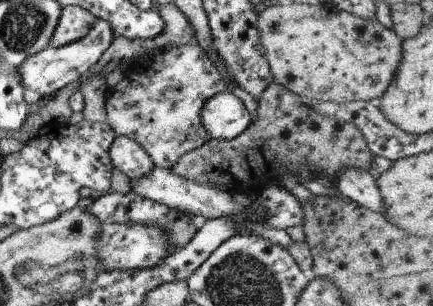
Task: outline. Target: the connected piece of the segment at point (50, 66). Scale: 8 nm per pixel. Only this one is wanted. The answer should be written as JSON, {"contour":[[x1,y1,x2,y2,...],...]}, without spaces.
{"contour":[[96,20,90,31,79,40,66,44,65,46,48,46,37,54,27,57,26,61,19,67,18,75,23,88,36,91,42,96,52,95,59,88,81,80,81,75,99,60,102,54,109,48,114,35,102,20]]}

